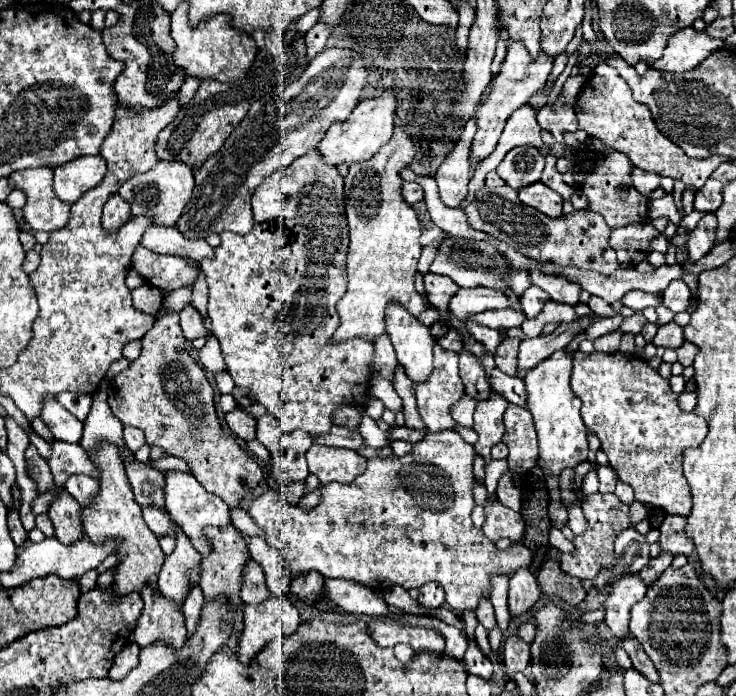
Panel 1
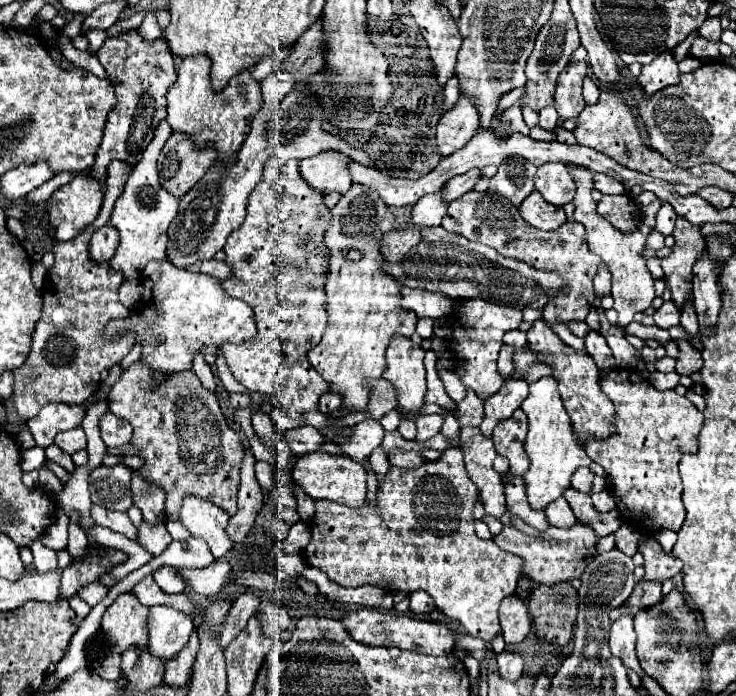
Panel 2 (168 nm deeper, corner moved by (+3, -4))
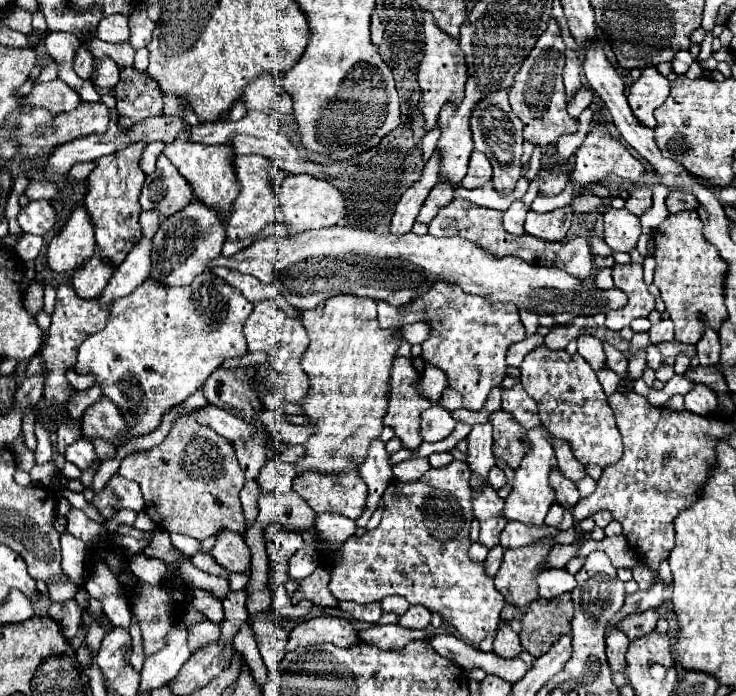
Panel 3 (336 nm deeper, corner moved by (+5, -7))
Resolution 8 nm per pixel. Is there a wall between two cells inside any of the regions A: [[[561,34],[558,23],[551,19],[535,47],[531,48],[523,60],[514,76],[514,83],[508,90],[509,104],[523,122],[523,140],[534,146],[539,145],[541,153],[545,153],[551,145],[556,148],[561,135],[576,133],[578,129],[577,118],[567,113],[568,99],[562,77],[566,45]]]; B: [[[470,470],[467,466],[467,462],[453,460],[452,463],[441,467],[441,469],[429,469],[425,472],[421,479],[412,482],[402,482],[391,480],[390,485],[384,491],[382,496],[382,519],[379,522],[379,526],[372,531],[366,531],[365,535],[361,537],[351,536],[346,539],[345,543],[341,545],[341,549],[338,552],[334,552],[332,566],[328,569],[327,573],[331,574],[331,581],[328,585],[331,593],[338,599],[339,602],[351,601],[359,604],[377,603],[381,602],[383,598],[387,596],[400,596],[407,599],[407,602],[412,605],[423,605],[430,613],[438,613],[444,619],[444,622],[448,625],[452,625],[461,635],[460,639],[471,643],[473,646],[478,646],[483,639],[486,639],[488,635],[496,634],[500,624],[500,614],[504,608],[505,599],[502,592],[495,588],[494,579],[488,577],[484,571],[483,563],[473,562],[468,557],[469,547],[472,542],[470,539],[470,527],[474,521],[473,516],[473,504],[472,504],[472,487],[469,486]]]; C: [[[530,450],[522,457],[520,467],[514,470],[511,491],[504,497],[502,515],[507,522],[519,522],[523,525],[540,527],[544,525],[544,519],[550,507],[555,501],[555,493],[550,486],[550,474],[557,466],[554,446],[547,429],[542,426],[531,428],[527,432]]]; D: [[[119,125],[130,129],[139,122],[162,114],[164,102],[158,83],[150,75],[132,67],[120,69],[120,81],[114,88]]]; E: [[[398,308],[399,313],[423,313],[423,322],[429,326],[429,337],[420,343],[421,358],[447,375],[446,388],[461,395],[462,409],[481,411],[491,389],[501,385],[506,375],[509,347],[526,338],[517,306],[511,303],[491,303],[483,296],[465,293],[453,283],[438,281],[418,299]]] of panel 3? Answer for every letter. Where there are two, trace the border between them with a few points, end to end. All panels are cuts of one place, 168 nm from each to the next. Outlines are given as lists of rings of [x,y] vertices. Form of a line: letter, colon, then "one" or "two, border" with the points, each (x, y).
A: one
B: one
C: one
D: one
E: one

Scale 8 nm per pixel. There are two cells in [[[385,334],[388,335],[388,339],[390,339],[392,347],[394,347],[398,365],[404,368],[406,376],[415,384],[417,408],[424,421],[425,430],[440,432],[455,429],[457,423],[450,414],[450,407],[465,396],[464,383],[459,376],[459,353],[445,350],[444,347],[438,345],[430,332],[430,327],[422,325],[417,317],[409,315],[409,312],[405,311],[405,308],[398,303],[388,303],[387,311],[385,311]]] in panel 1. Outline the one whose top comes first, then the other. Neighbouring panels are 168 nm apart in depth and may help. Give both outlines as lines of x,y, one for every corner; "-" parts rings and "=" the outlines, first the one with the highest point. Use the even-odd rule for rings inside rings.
388,303
385,311
385,334
394,347
398,365
404,368
404,373
413,384
426,382
433,370
433,347
436,340
433,338
430,327
422,325
417,317
409,315
405,308
398,303
=
437,342
433,347
433,370
426,382
415,385
417,408
424,421
425,430
440,432
455,429
457,423
450,414
450,407
465,396
465,387
459,376
459,353
445,350

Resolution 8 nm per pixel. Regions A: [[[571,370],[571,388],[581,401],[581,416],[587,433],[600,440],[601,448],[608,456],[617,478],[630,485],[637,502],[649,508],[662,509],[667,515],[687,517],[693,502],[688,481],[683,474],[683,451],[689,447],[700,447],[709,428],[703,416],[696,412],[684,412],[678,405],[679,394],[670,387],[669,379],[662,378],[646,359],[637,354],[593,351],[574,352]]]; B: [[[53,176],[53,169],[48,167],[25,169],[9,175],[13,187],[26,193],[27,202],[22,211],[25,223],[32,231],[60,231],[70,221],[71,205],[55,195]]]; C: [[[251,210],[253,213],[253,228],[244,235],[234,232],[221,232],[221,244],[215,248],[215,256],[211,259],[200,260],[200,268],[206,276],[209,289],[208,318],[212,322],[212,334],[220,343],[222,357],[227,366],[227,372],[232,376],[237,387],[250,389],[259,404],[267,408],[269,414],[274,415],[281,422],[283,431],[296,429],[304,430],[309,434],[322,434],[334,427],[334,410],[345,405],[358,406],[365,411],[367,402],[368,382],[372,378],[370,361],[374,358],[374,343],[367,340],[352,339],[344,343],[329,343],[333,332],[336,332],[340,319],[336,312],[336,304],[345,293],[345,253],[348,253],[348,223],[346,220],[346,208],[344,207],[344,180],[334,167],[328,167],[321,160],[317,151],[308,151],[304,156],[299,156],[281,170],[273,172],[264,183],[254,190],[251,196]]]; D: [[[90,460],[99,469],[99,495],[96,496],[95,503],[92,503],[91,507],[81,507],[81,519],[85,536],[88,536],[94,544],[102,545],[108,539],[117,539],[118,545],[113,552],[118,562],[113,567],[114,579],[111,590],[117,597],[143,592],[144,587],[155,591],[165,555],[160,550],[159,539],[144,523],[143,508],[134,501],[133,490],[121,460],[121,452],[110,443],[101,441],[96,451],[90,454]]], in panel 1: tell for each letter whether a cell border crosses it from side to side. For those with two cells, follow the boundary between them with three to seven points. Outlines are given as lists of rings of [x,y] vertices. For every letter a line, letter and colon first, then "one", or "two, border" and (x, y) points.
A: one
B: one
C: one
D: one

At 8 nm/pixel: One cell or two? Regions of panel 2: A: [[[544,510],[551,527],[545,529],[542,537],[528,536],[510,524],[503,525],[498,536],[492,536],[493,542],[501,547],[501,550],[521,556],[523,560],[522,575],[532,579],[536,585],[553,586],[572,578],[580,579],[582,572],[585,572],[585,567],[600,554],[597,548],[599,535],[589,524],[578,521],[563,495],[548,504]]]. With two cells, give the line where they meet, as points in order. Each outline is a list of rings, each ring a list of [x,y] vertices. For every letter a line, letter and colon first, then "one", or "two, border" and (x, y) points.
A: two, border (577, 521), (568, 527), (551, 527)

